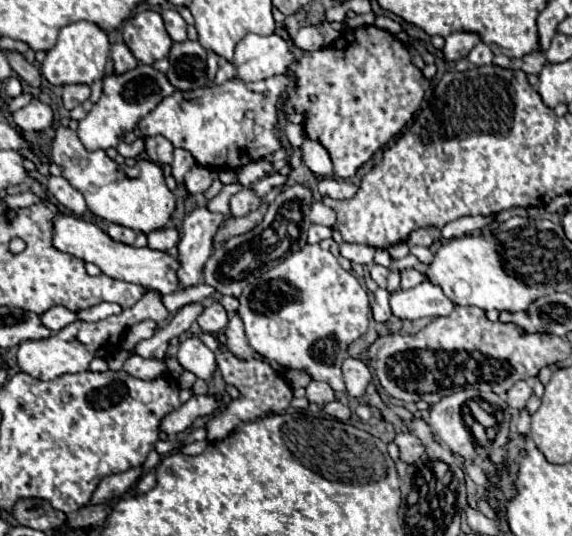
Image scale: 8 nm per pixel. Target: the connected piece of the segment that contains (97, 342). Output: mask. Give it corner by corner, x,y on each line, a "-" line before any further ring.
149,291
145,293
139,303
135,303
129,309
123,309
119,315
107,317
103,321
97,323
85,323
85,321
75,321
69,327
61,329
59,333
53,333
49,339
43,341
23,341
19,345
19,353
17,353
17,363
21,367
21,371
29,373
35,379
41,381
51,381
59,375
65,373
79,373
79,371
87,371
91,359
101,357
101,359
109,359
109,355
113,357
113,353
121,347
125,329
133,327
135,323
143,321
143,319
159,319
163,321
167,317
167,309
163,307
159,293
157,291

